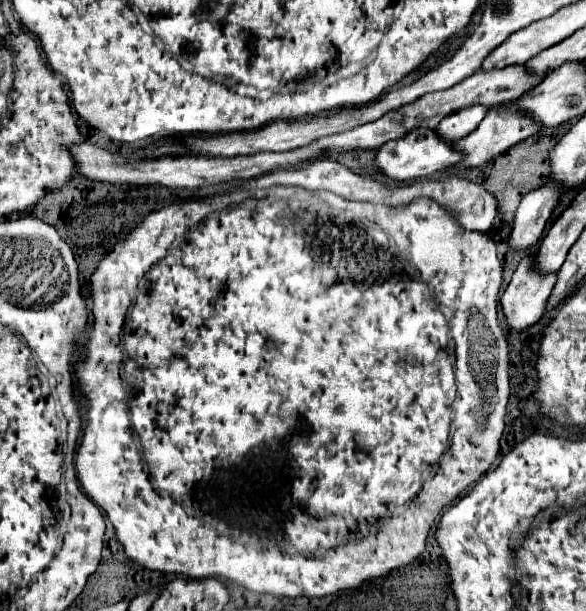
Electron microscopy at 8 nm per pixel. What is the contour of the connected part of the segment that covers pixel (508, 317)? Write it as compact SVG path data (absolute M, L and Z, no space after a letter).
M531 258L521 260L513 280L501 296L501 310L507 326L523 332L537 324L545 312L545 302L553 284L555 276L535 276L535 272L531 272Z

